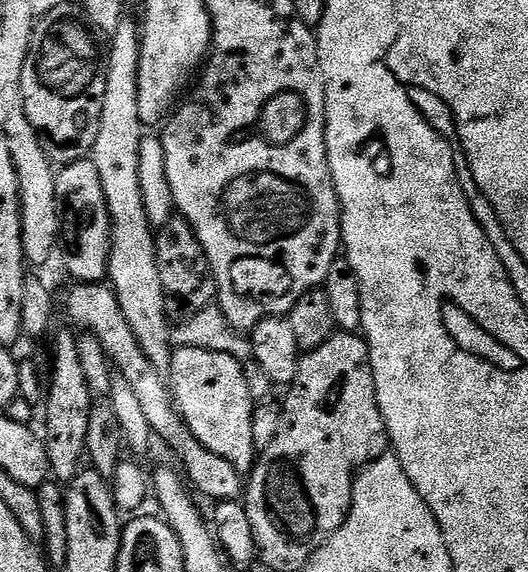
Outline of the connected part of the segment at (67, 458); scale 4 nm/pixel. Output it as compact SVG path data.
M61 331L55 339L53 375L49 387L47 385L47 396L43 401L43 406L45 405L43 436L47 447L49 471L58 482L73 481L83 468L83 462L87 457L85 444L88 420L91 419L94 404L95 398L87 387L87 379L84 378L83 367L80 364L76 334Z

